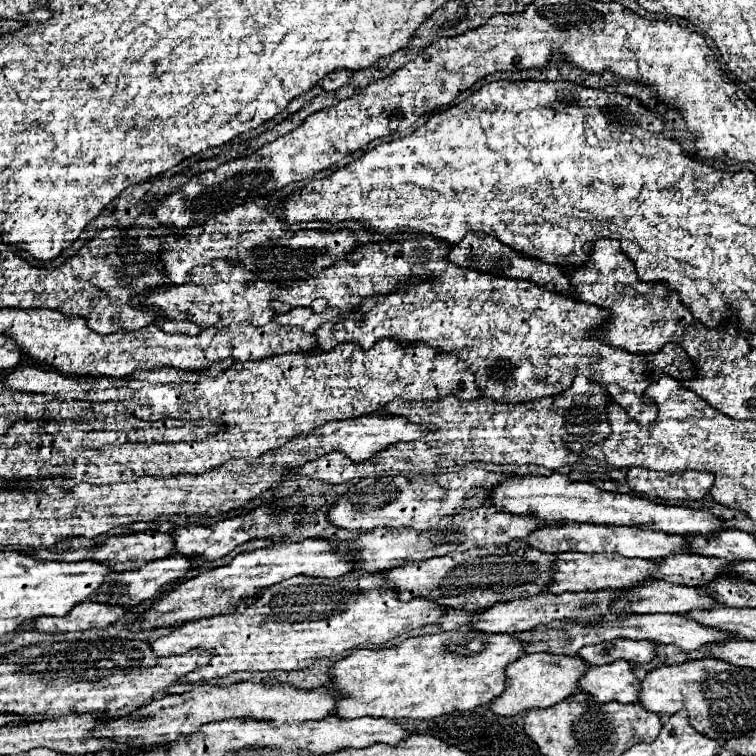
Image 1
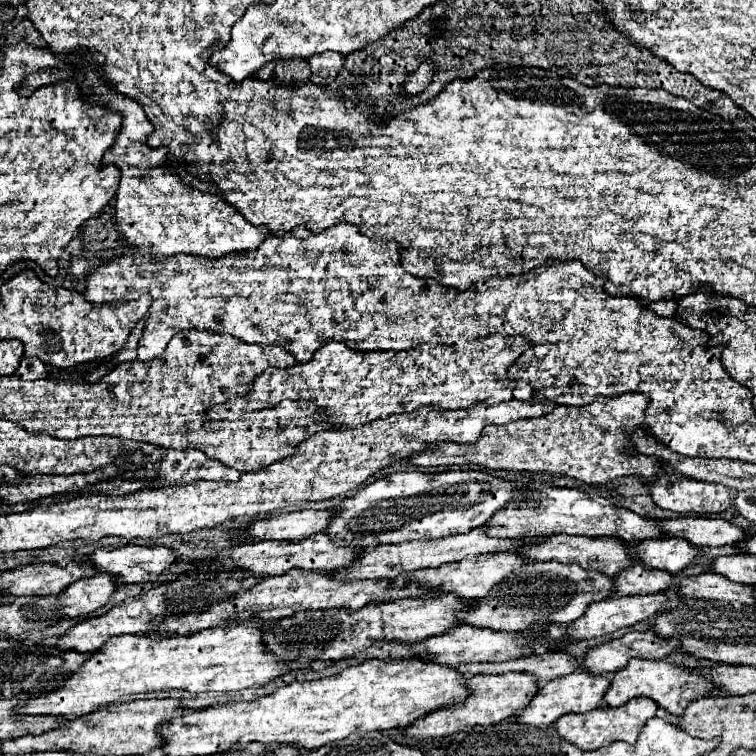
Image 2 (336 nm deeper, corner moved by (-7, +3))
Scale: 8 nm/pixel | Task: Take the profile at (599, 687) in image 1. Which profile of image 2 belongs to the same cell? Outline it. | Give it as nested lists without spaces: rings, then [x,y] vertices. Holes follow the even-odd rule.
[[[575,672],[575,674],[567,674],[567,676],[561,676],[561,678],[555,678],[555,680],[551,680],[545,686],[539,688],[535,698],[531,698],[529,706],[525,706],[521,714],[517,714],[515,722],[523,724],[523,726],[533,726],[533,728],[545,730],[557,718],[561,718],[561,716],[565,716],[569,712],[583,714],[583,712],[599,708],[607,688],[609,688],[609,680],[603,674],[595,676],[595,674],[587,674],[587,672]]]

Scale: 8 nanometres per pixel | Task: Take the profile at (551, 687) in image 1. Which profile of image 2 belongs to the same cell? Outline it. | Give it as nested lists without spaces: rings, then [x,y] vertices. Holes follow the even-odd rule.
[[[509,672],[509,674],[499,674],[499,676],[477,674],[477,676],[467,678],[467,688],[469,688],[469,696],[465,702],[435,710],[433,714],[427,714],[427,716],[415,720],[413,726],[405,728],[403,734],[407,738],[419,742],[419,740],[427,740],[427,738],[441,738],[441,736],[459,734],[459,732],[465,732],[467,726],[497,724],[497,722],[503,722],[503,720],[515,716],[517,712],[521,712],[539,690],[535,676],[521,674],[521,672]]]

